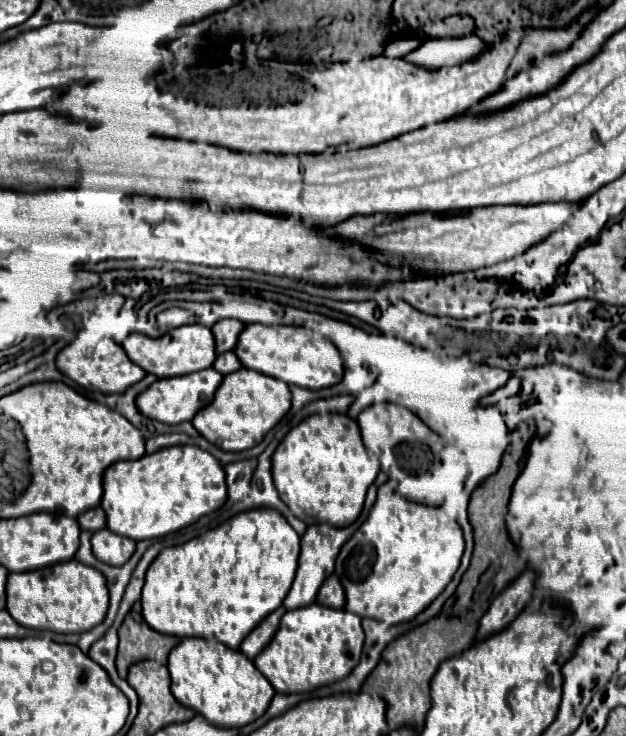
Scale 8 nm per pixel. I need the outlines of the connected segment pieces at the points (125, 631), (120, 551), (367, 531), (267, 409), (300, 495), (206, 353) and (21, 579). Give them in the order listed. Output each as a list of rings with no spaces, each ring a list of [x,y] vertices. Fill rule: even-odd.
[[[135,602],[125,622],[119,628],[119,654],[117,654],[117,670],[119,676],[125,678],[131,664],[139,660],[157,660],[161,664],[167,662],[171,648],[179,644],[177,636],[161,634],[149,628],[141,616],[141,602]]]
[[[107,528],[93,534],[91,546],[93,546],[95,558],[99,558],[111,566],[125,564],[131,558],[131,554],[135,552],[135,540],[127,540],[125,536],[117,536],[117,534],[109,532]]]
[[[389,484],[379,486],[377,500],[367,516],[367,520],[357,528],[355,536],[343,544],[343,552],[339,552],[339,560],[335,572],[341,578],[345,588],[349,612],[359,614],[361,618],[377,618],[389,624],[399,624],[415,618],[421,610],[425,610],[451,582],[453,574],[459,568],[463,556],[465,540],[463,530],[457,524],[457,518],[447,514],[443,506],[423,506],[411,500],[401,498],[399,494],[389,490]]]
[[[241,368],[223,378],[213,402],[195,414],[191,424],[203,438],[207,438],[207,442],[223,448],[225,452],[241,452],[257,446],[263,436],[287,414],[289,408],[291,392],[285,382],[255,370]]]
[[[337,412],[313,414],[291,428],[273,452],[271,462],[281,500],[305,524],[353,524],[361,514],[367,488],[379,474],[379,462],[361,442],[357,422]]]
[[[201,324],[179,326],[161,338],[149,338],[145,334],[133,332],[121,344],[131,362],[141,366],[145,372],[155,374],[157,378],[183,376],[183,374],[191,374],[197,370],[205,370],[215,362],[215,356],[217,356],[215,354],[215,338],[213,338],[211,330]]]
[[[79,560],[59,562],[31,572],[13,572],[7,576],[7,612],[25,628],[51,630],[59,634],[85,632],[103,622],[109,606],[109,590],[101,572]]]

